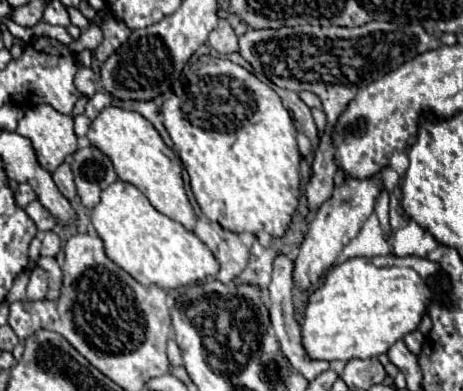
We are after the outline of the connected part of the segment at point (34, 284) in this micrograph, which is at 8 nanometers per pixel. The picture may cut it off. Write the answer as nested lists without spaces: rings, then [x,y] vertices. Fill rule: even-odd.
[[[33,269],[27,285],[27,301],[39,301],[39,299],[45,299],[45,295],[47,295],[45,273],[39,269]]]

